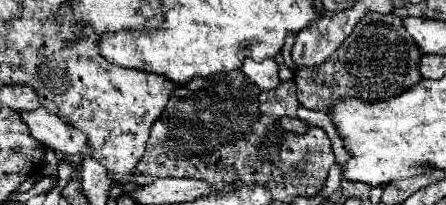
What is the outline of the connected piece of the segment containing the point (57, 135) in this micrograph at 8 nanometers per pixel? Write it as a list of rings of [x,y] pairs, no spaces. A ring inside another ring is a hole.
[[[40,106],[38,110],[20,110],[18,114],[22,122],[26,122],[30,136],[46,144],[48,148],[56,148],[66,154],[82,154],[82,156],[92,154],[86,142],[86,134],[62,122],[56,114],[50,114],[50,110]]]

